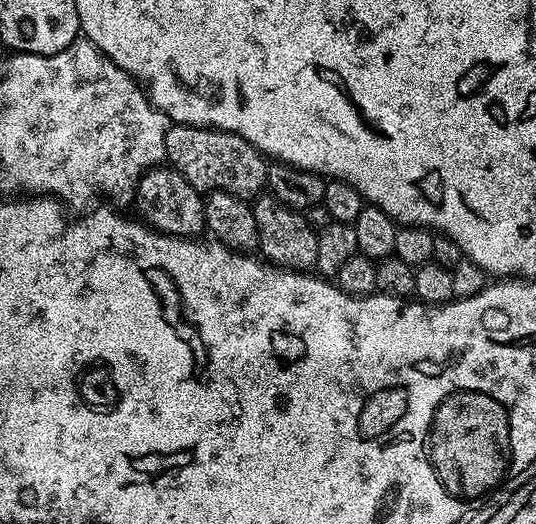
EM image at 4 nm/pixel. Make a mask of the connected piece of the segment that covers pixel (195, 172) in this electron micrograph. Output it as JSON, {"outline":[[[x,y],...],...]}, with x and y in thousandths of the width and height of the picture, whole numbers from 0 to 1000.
{"outline":[[[317,239],[308,298],[313,315],[332,324],[366,363],[377,366],[414,363],[440,378],[472,382],[496,361],[502,345],[502,317],[491,296],[466,271],[453,267],[453,260],[427,256],[420,248],[379,248],[371,240]]]}

